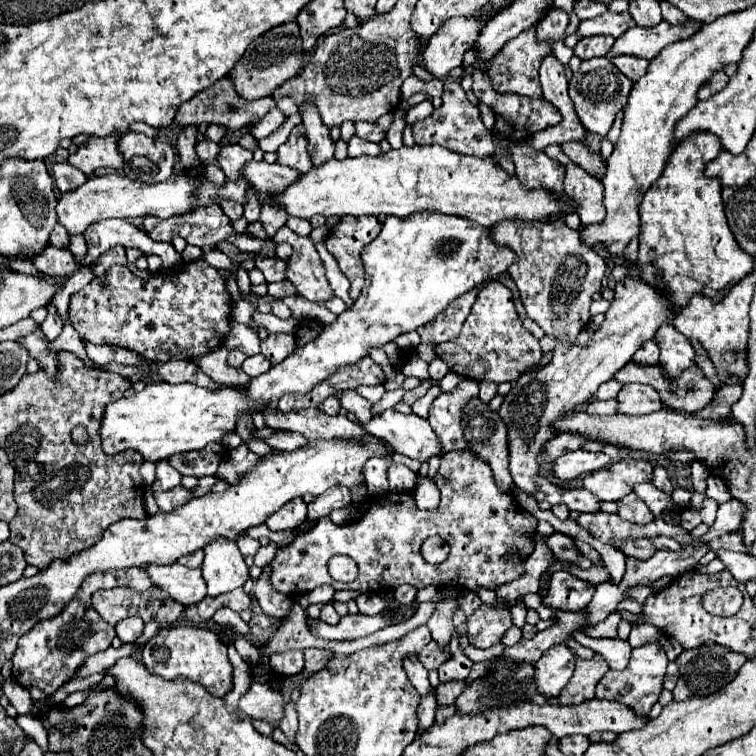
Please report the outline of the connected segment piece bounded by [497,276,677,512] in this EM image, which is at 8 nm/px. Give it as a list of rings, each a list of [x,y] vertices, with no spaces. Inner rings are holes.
[[[627,276],[621,282],[617,282],[615,300],[611,302],[611,308],[605,312],[605,322],[599,326],[599,330],[593,334],[593,338],[585,346],[571,346],[571,350],[567,350],[565,346],[555,346],[553,360],[547,366],[543,366],[539,370],[531,370],[531,372],[523,374],[523,378],[517,380],[517,384],[505,396],[503,404],[497,412],[507,426],[509,468],[511,468],[511,476],[513,476],[517,490],[527,492],[535,500],[547,500],[551,504],[567,504],[569,510],[577,510],[577,512],[599,510],[599,498],[595,498],[589,490],[585,490],[585,488],[563,488],[563,486],[553,484],[549,478],[539,474],[539,462],[541,462],[543,448],[557,432],[553,422],[565,418],[567,414],[571,414],[571,412],[579,410],[583,404],[587,404],[595,396],[599,384],[611,380],[633,358],[633,354],[639,350],[639,346],[645,340],[651,340],[663,324],[669,324],[675,318],[675,314],[677,314],[677,308],[673,306],[671,294],[663,284],[649,284],[639,276],[635,276],[635,278]]]

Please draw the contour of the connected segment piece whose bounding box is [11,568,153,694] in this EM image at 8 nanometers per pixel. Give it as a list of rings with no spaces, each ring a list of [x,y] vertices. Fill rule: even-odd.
[[[117,570],[111,574],[91,574],[91,578],[81,586],[79,594],[67,604],[67,610],[63,614],[57,614],[51,620],[37,622],[35,628],[31,628],[27,634],[19,638],[17,650],[13,654],[13,678],[25,686],[37,686],[45,690],[47,694],[53,694],[61,684],[65,684],[77,666],[85,662],[87,656],[107,650],[111,646],[111,640],[115,638],[115,628],[109,626],[105,620],[99,618],[99,614],[91,608],[91,594],[99,588],[109,586],[127,586],[137,592],[145,592],[153,586],[149,574],[145,570]]]

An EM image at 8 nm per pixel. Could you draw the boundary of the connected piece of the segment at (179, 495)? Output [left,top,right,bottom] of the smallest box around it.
[153,486,193,512]

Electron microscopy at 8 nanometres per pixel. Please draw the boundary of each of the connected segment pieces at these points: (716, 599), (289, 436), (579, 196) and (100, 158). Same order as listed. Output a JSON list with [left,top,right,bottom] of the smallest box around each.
[[703,588,743,616],[267,432,309,450],[543,146,605,226],[69,136,124,176]]

